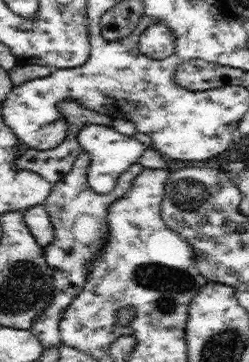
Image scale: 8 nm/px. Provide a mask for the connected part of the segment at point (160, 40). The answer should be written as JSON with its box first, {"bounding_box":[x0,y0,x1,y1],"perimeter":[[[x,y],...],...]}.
{"bounding_box":[139,21,175,59],"perimeter":[[[153,21],[149,28],[141,33],[139,50],[152,59],[166,59],[174,53],[175,39],[173,29],[167,23]]]}

